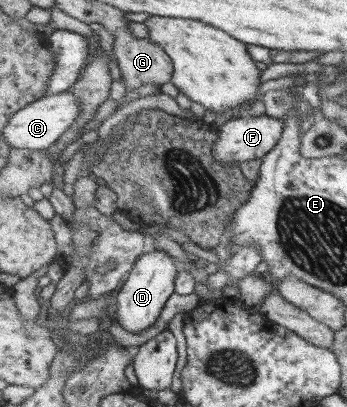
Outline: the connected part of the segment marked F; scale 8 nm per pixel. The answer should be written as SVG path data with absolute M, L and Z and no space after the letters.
M266 114L231 119L219 127L214 156L224 164L263 159L279 143L284 125Z

